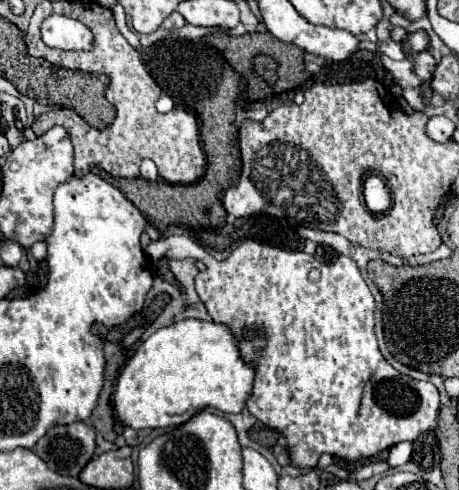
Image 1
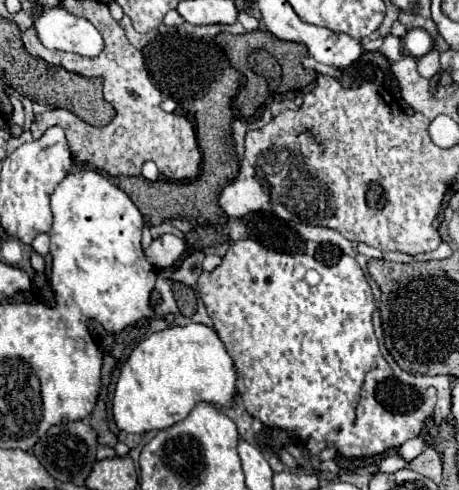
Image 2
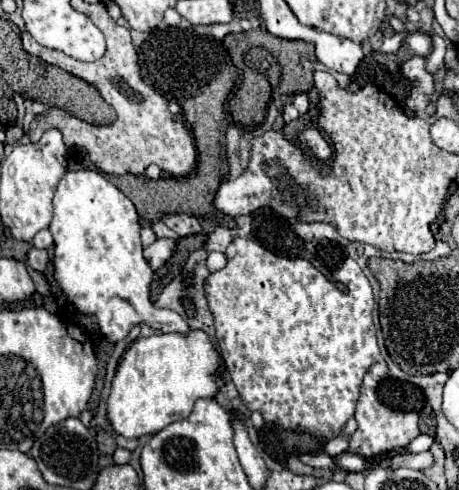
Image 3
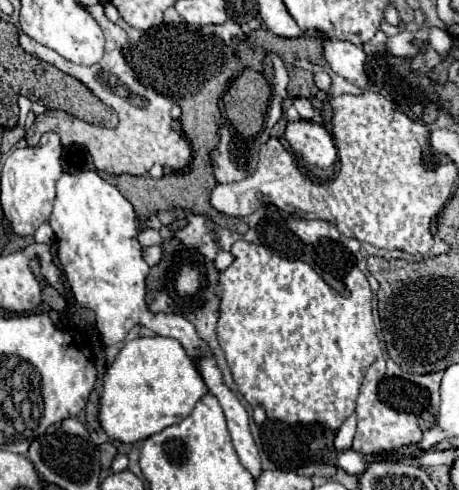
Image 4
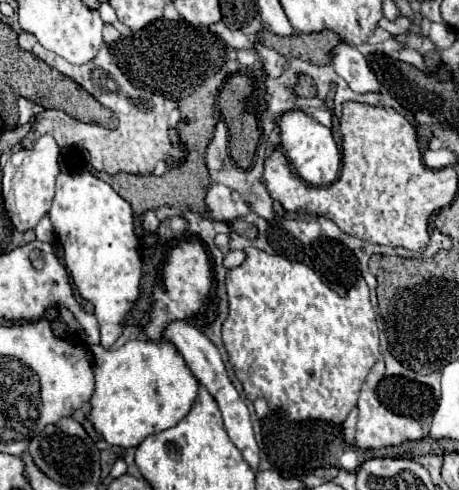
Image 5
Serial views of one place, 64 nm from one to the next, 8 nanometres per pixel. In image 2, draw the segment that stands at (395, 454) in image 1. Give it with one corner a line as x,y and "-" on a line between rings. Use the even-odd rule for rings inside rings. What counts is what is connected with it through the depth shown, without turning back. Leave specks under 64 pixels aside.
422,436
418,438
412,438
408,442
404,442
400,448
398,448
398,454
404,458
404,460
414,460
416,456
420,456
424,450
426,450
426,440

